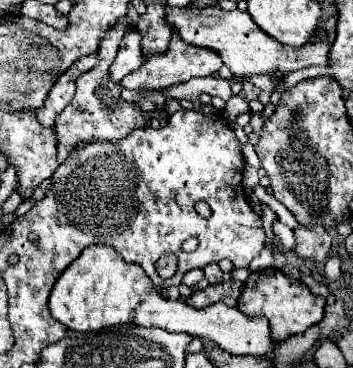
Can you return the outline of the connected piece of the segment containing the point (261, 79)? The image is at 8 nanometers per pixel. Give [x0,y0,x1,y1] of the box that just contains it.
[247,73,283,106]

